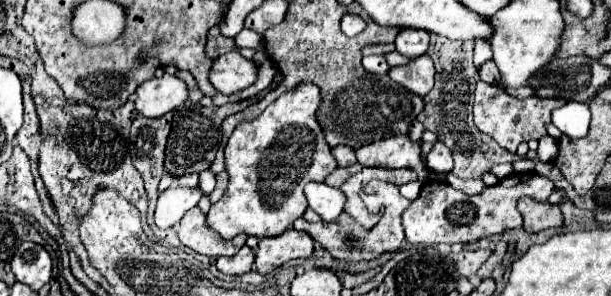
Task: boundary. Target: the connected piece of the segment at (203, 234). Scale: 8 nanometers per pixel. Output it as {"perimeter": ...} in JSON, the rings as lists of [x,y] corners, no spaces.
{"perimeter":[[[193,207],[177,225],[175,225],[177,237],[181,239],[181,243],[201,255],[209,255],[209,257],[221,257],[221,255],[235,255],[247,241],[247,235],[239,235],[231,241],[219,237],[219,233],[215,233],[209,225],[207,225],[207,217],[199,207]]]}

